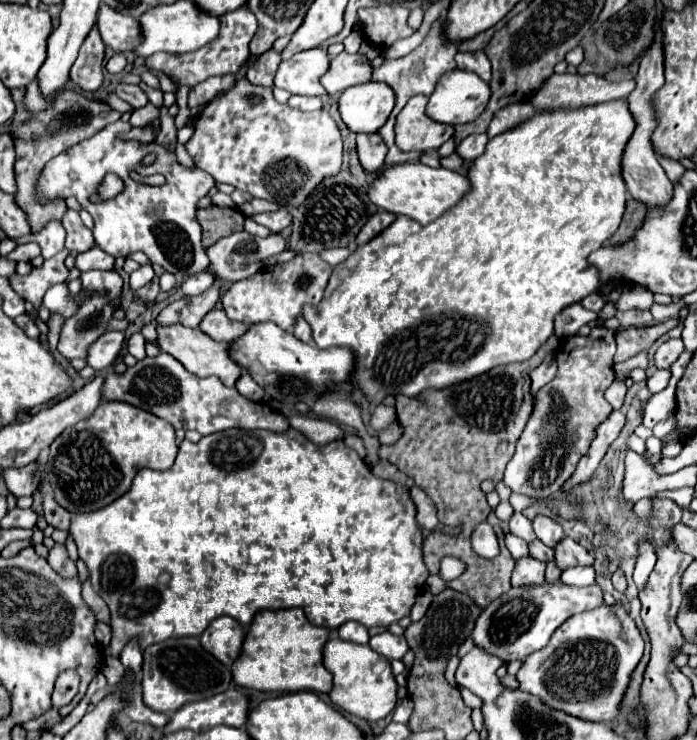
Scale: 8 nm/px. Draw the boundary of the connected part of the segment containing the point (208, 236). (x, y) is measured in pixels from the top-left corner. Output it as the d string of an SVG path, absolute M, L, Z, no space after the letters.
M211 205L207 209L197 211L197 221L203 227L203 247L211 247L233 231L241 231L245 217L237 209Z

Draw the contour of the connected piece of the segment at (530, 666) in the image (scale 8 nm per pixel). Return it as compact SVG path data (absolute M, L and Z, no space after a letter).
M601 605L569 617L551 637L549 645L529 655L519 673L519 691L539 697L549 709L577 715L585 721L613 721L631 675L643 657L643 637L621 605Z

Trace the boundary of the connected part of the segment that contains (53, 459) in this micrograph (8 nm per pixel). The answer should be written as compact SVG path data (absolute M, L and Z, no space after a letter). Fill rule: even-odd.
M107 401L107 403L101 403L89 419L83 419L77 425L65 429L57 437L57 441L51 443L51 453L49 453L49 461L45 463L45 471L55 491L55 501L61 507L65 507L71 513L89 513L89 511L97 511L99 507L107 507L109 503L125 495L137 471L169 469L175 463L177 451L179 451L179 445L175 441L175 429L167 421L155 417L153 413L137 409L133 405L127 405L121 401Z

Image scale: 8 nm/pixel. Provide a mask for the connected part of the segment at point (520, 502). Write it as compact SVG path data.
M513 493L513 495L511 495L511 499L509 499L509 503L513 505L513 509L515 509L515 511L525 511L525 509L527 509L527 507L531 507L531 505L543 503L543 499L529 499L527 495Z

